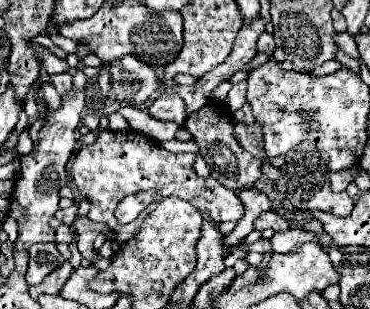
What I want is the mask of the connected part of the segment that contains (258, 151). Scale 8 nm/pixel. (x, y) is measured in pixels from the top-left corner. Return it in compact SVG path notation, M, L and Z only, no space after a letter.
M234 123L234 135L238 137L240 145L250 151L252 155L256 157L264 157L262 153L262 147L264 147L264 141L262 141L262 131L260 131L260 125L256 123L254 127L246 127L244 123Z

